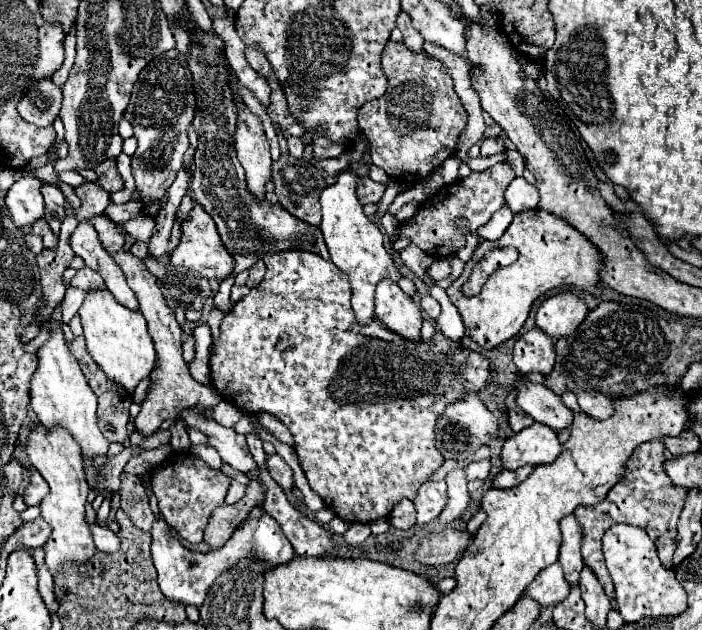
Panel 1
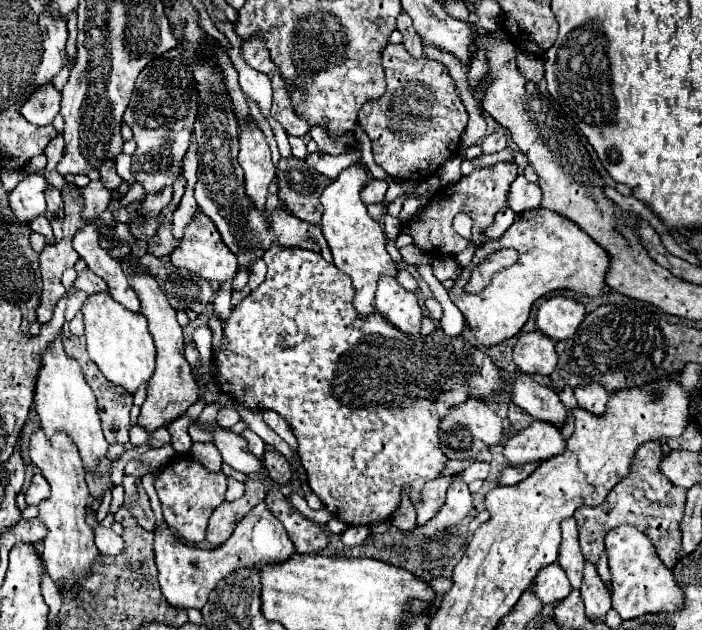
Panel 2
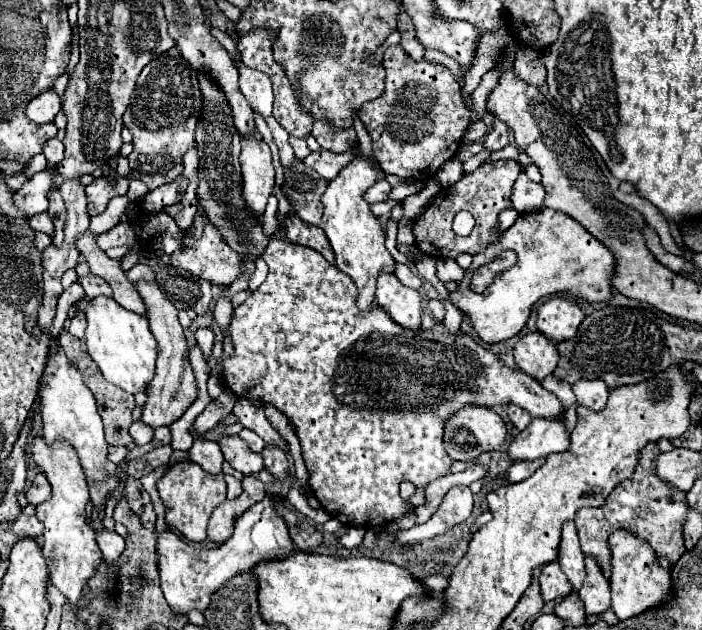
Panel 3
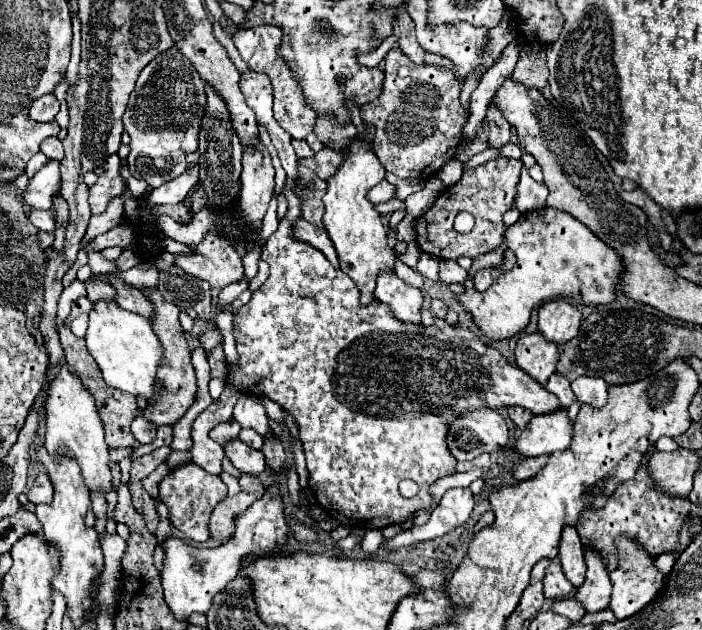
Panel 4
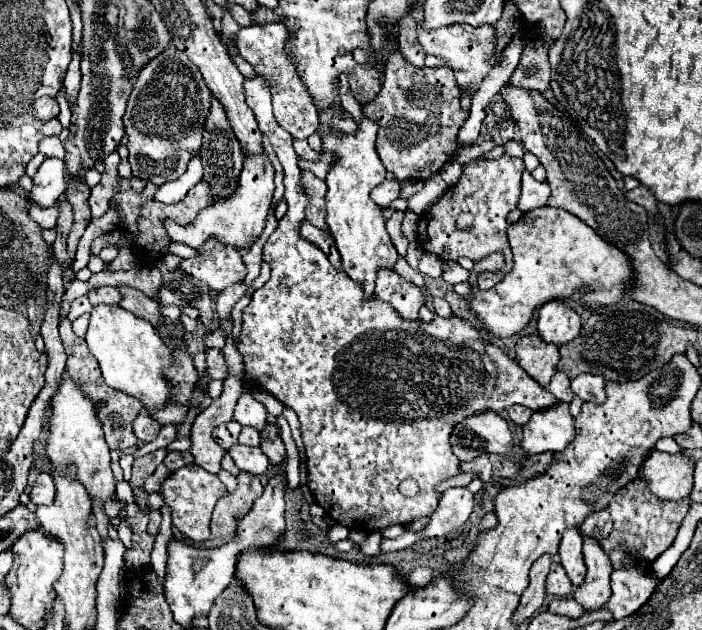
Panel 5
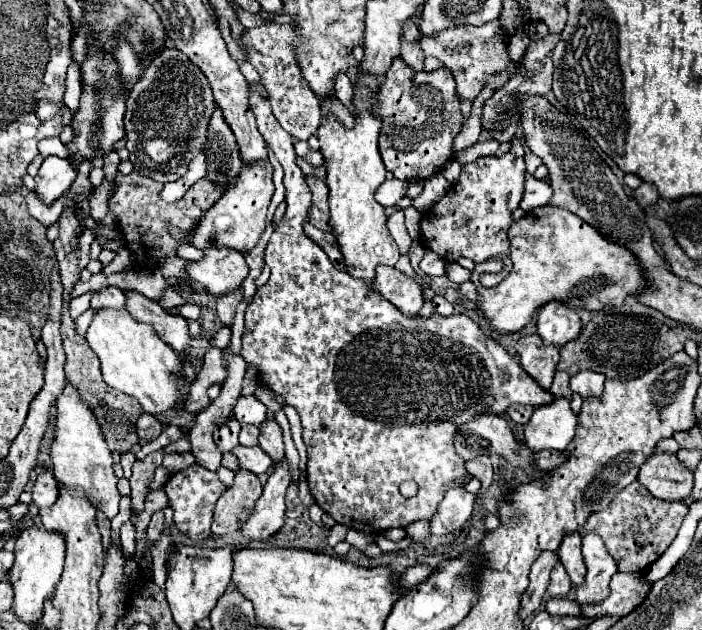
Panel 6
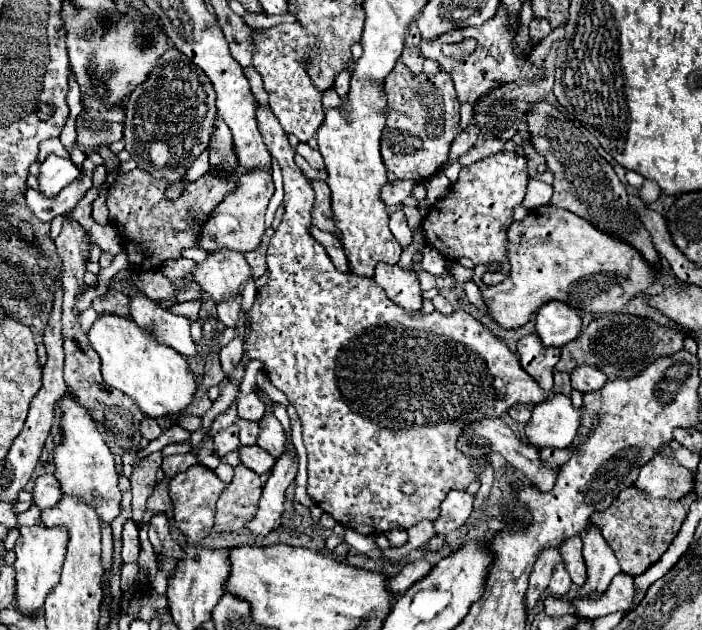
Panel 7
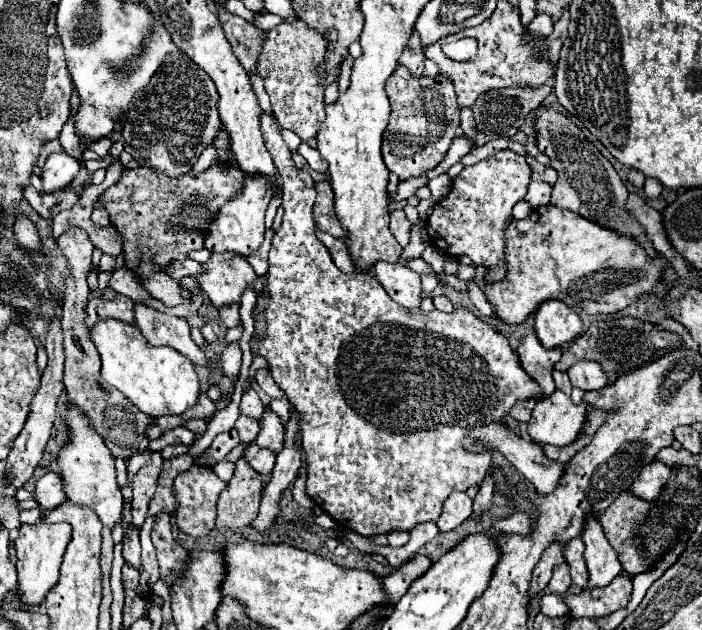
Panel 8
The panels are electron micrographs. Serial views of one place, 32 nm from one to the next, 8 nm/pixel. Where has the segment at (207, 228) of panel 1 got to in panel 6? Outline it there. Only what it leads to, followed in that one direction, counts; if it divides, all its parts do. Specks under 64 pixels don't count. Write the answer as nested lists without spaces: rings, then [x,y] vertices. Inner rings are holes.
[[[206,248],[204,258],[188,262],[186,272],[218,298],[244,282],[248,264],[244,262],[244,256],[232,248]]]

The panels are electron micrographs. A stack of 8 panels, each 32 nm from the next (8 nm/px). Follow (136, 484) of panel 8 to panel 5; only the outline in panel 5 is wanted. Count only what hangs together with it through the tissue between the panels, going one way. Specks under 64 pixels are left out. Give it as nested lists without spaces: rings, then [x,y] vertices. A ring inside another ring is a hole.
[[[162,448],[162,450],[156,450],[156,452],[144,456],[144,458],[136,458],[134,464],[132,464],[130,486],[132,486],[132,488],[142,488],[144,480],[146,480],[146,478],[156,470],[158,464],[162,464],[162,460],[164,460],[166,454],[168,454],[168,450]]]

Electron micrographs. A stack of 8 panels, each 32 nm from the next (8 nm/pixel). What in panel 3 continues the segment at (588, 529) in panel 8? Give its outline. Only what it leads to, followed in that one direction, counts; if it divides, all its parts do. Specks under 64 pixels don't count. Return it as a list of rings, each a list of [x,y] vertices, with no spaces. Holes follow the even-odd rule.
[[[586,558],[586,580],[580,588],[580,600],[586,606],[586,614],[604,614],[610,608],[610,582],[602,576],[594,558]]]

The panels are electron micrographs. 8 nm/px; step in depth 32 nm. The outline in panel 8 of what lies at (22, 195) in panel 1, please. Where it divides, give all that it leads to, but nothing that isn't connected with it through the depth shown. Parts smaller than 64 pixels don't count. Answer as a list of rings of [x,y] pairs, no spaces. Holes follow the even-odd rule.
[[[50,154],[42,166],[42,188],[46,194],[54,194],[68,186],[78,176],[80,164],[68,154]]]

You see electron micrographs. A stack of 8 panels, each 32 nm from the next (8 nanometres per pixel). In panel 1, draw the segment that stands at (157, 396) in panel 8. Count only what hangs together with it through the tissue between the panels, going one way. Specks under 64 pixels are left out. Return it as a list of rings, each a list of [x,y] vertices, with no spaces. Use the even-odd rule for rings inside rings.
[[[106,288],[98,292],[86,292],[86,298],[78,314],[82,320],[86,346],[94,362],[104,370],[104,374],[112,382],[132,392],[138,386],[138,382],[146,378],[154,368],[154,344],[152,336],[148,334],[144,316],[140,316],[140,312],[128,310],[122,304],[118,304],[112,292],[108,292]]]

